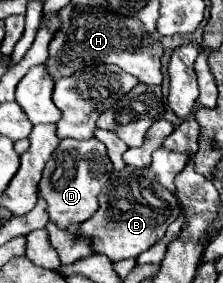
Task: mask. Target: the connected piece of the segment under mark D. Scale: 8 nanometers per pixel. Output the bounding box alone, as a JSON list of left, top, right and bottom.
[40,138,112,228]

